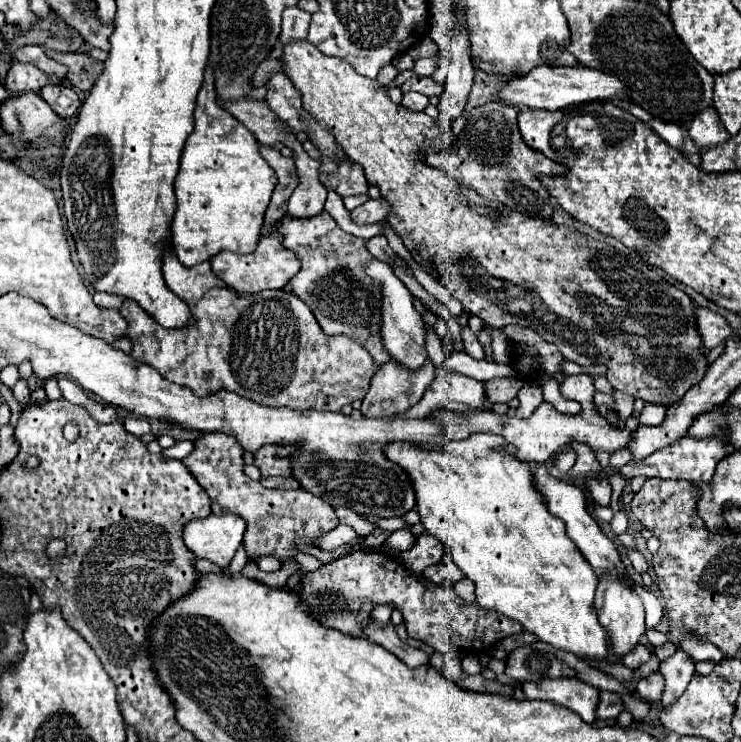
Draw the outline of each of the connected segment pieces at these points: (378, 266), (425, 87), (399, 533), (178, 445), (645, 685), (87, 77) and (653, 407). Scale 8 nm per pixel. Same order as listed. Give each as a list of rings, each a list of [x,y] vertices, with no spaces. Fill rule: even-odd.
[[[371,260],[367,264],[367,274],[373,280],[379,280],[383,284],[383,326],[381,326],[381,336],[387,352],[391,354],[393,360],[399,364],[417,370],[423,366],[427,360],[427,350],[425,350],[425,332],[423,332],[423,320],[421,314],[413,308],[411,304],[411,292],[405,288],[405,284],[391,272],[391,268],[385,262]]]
[[[413,76],[411,80],[407,80],[403,86],[401,86],[403,92],[421,92],[425,96],[435,96],[435,94],[443,94],[443,86],[437,84],[431,76]]]
[[[403,528],[403,530],[395,530],[395,532],[389,536],[389,540],[387,540],[383,546],[393,548],[395,552],[411,550],[411,548],[415,546],[415,536],[413,536],[413,534],[411,534],[407,528]]]
[[[175,442],[171,448],[165,448],[163,454],[167,458],[175,458],[175,460],[181,460],[185,454],[189,454],[193,448],[193,442]]]
[[[653,672],[649,674],[647,678],[641,678],[639,684],[637,684],[637,692],[643,700],[647,702],[655,702],[661,698],[661,692],[663,692],[663,686],[665,686],[665,680],[661,678],[659,672]]]
[[[43,48],[45,54],[61,64],[65,64],[69,68],[67,72],[67,80],[71,82],[71,86],[75,86],[77,90],[83,90],[83,92],[89,92],[95,84],[95,80],[101,76],[103,72],[103,62],[87,56],[87,54],[81,54],[81,52],[55,52],[55,50],[49,50],[49,48]]]
[[[647,404],[639,416],[639,422],[641,424],[647,424],[647,426],[657,426],[663,422],[663,416],[665,416],[665,406],[657,406],[657,404]]]

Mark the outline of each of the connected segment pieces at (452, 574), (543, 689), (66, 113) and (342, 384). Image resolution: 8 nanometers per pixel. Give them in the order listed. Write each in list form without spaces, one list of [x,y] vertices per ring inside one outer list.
[[[455,562],[431,566],[427,572],[427,580],[433,584],[447,584],[449,586],[449,584],[457,584],[463,578],[465,578],[465,574],[459,570],[459,566]]]
[[[543,678],[541,682],[523,684],[525,698],[529,700],[551,700],[577,712],[583,722],[593,724],[599,704],[599,688],[579,680],[579,678]]]
[[[45,86],[41,90],[41,98],[61,116],[61,118],[71,118],[71,116],[77,116],[77,110],[81,106],[81,98],[79,94],[69,88],[69,86]]]
[[[169,250],[165,252],[165,258],[163,258],[163,276],[165,276],[167,286],[191,306],[191,314],[193,314],[193,318],[195,318],[195,324],[191,324],[191,326],[187,326],[187,328],[181,328],[181,330],[167,330],[167,328],[159,326],[157,322],[153,322],[153,320],[149,318],[149,314],[145,314],[145,312],[141,310],[141,306],[137,306],[137,302],[133,302],[133,300],[125,300],[123,306],[121,306],[121,310],[119,310],[119,314],[121,314],[121,316],[127,320],[127,324],[129,324],[127,330],[125,330],[125,334],[123,334],[123,336],[127,336],[127,338],[133,342],[133,350],[131,350],[129,356],[135,358],[137,362],[145,362],[145,364],[153,366],[153,368],[159,370],[159,374],[161,374],[163,378],[167,378],[169,382],[191,388],[193,394],[199,396],[199,398],[205,398],[207,394],[217,392],[217,390],[231,390],[231,392],[237,392],[237,394],[243,396],[243,398],[247,398],[247,400],[251,400],[251,402],[259,402],[259,404],[263,404],[263,406],[289,406],[289,408],[301,410],[301,412],[305,412],[305,410],[333,410],[333,412],[337,412],[337,410],[341,410],[343,406],[353,404],[355,400],[363,400],[363,398],[365,398],[365,394],[367,394],[367,390],[369,390],[369,380],[371,380],[373,374],[375,374],[375,362],[373,362],[371,354],[369,354],[367,350],[363,350],[357,342],[353,342],[351,338],[345,338],[345,336],[327,336],[327,334],[323,334],[323,330],[321,330],[321,326],[317,324],[315,316],[311,314],[309,306],[305,306],[305,302],[301,302],[293,292],[287,292],[287,290],[265,290],[265,292],[257,292],[257,294],[237,294],[237,292],[233,292],[221,278],[217,278],[217,276],[211,272],[211,264],[209,264],[209,262],[197,264],[197,266],[193,266],[193,268],[185,268],[185,266],[173,256],[173,252],[169,252]]]

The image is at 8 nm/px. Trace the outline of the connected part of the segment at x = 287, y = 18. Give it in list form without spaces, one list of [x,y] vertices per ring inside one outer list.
[[[293,6],[289,10],[285,10],[283,14],[283,30],[281,30],[281,42],[289,44],[289,42],[299,42],[307,38],[307,28],[311,22],[311,14],[303,12],[301,8]]]

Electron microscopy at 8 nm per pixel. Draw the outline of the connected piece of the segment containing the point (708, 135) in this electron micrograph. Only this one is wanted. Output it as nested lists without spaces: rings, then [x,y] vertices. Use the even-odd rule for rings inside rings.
[[[713,106],[705,108],[693,118],[689,136],[699,144],[699,148],[711,148],[725,142],[725,126],[721,124],[721,118]]]

